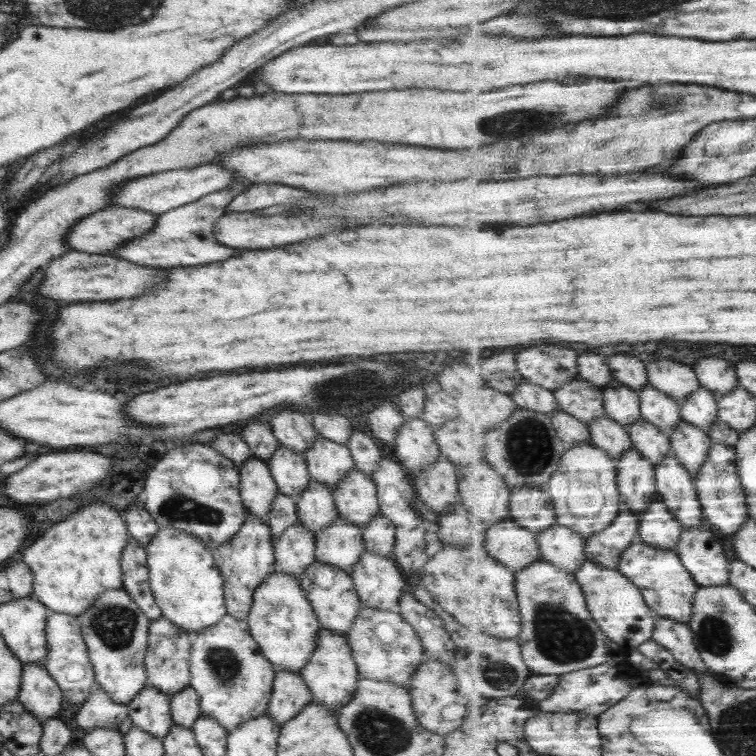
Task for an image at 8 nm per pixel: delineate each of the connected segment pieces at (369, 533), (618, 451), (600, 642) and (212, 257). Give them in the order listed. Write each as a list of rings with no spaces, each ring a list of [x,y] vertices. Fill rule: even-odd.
[[[381,512],[366,527],[361,527],[365,550],[372,554],[392,557],[395,545],[395,528]]]
[[[609,414],[599,418],[589,427],[592,441],[600,448],[607,450],[612,458],[620,460],[627,452],[631,452],[635,446],[629,428],[624,427]]]
[[[543,559],[516,575],[521,614],[523,615],[523,633],[519,638],[523,657],[534,674],[568,674],[618,659],[620,644],[612,640],[596,622],[587,603],[587,594],[576,575],[574,572],[562,570],[554,563]]]
[[[234,180],[224,190],[207,194],[190,205],[184,205],[170,209],[164,214],[157,215],[157,219],[152,230],[146,234],[133,238],[119,246],[112,254],[118,258],[124,258],[128,262],[133,262],[145,267],[158,267],[162,269],[174,268],[176,266],[200,266],[200,264],[210,264],[210,262],[224,262],[236,256],[234,252],[240,250],[230,248],[216,240],[213,233],[215,222],[223,215],[225,208],[230,201],[241,192],[244,192],[250,185],[244,185]],[[206,205],[212,206],[214,211],[206,214]]]

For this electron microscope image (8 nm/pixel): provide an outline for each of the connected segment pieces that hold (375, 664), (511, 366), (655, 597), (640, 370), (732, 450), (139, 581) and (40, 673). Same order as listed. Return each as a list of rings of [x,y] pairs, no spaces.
[[[362,606],[357,617],[352,621],[352,626],[347,630],[347,643],[352,649],[352,656],[357,666],[359,676],[369,678],[378,682],[393,682],[400,686],[408,687],[412,675],[421,665],[423,655],[423,646],[421,645],[415,630],[402,618],[397,611],[376,610],[369,606]]]
[[[504,352],[498,356],[484,356],[486,362],[478,364],[483,370],[483,375],[489,385],[503,392],[513,394],[523,381],[523,374],[519,371],[517,354]]]
[[[638,538],[620,560],[619,570],[643,590],[647,603],[657,616],[672,618],[680,623],[690,623],[695,616],[695,598],[701,586],[678,551],[654,548]]]
[[[610,354],[608,360],[614,378],[623,382],[626,386],[642,392],[649,385],[649,372],[646,362],[634,356],[624,356],[624,354]]]
[[[714,441],[711,456],[708,457],[707,464],[695,480],[708,524],[713,525],[725,535],[738,534],[747,524],[750,510],[747,501],[748,488],[743,482],[742,471],[739,468],[737,447]]]
[[[129,539],[120,559],[123,588],[137,607],[152,621],[162,616],[149,585],[146,549]]]
[[[44,662],[24,663],[17,701],[33,714],[41,723],[49,718],[56,718],[62,710],[62,691],[45,669]]]

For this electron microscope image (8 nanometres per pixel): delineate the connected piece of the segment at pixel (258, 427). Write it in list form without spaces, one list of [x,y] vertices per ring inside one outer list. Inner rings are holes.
[[[252,420],[240,433],[251,450],[251,456],[268,461],[278,450],[279,442],[268,422]]]

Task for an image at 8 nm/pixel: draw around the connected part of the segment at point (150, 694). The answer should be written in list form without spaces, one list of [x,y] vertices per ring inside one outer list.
[[[151,685],[145,687],[127,704],[133,726],[162,740],[173,727],[171,697]]]

